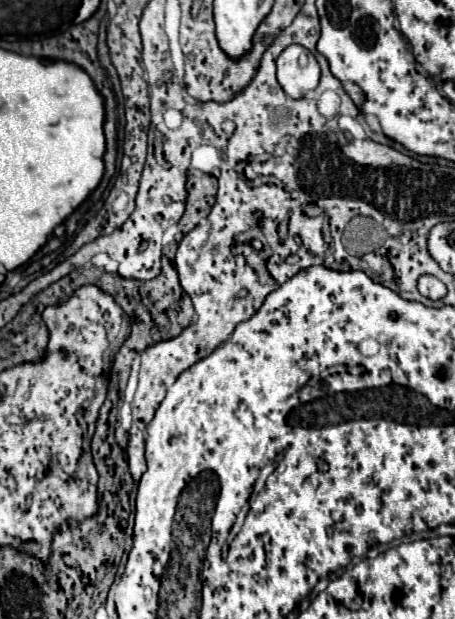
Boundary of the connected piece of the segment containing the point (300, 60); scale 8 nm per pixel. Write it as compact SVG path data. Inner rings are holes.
M288 46L278 58L278 82L282 90L298 100L318 86L320 66L310 50L302 46Z

